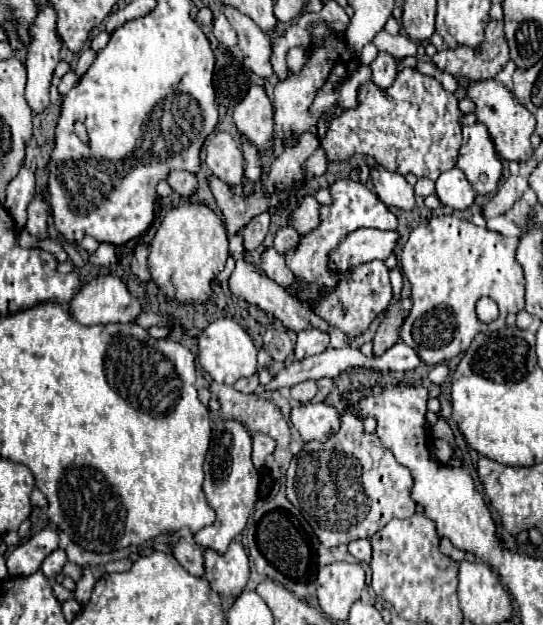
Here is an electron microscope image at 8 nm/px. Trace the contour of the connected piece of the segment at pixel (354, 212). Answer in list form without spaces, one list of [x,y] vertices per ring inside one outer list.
[[[338,180],[330,186],[330,194],[332,194],[332,206],[320,206],[322,222],[320,222],[318,230],[314,230],[308,236],[302,236],[302,242],[300,242],[298,250],[294,250],[286,256],[286,264],[294,272],[296,280],[310,286],[310,290],[304,290],[304,294],[300,296],[302,300],[308,300],[316,294],[312,290],[314,286],[326,286],[326,288],[336,286],[338,272],[330,272],[326,268],[326,262],[328,262],[328,252],[334,246],[338,246],[342,242],[342,238],[346,238],[346,234],[350,234],[350,232],[354,232],[362,226],[398,226],[396,216],[388,210],[388,206],[382,204],[376,198],[376,194],[360,182]]]

